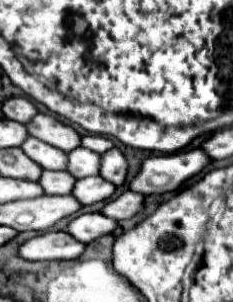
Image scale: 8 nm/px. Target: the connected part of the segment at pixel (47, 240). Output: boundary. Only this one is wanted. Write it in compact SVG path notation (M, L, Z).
M50 231L28 239L18 249L18 255L28 261L46 261L46 259L72 261L72 259L78 259L84 251L86 251L86 243L80 243L70 233Z

